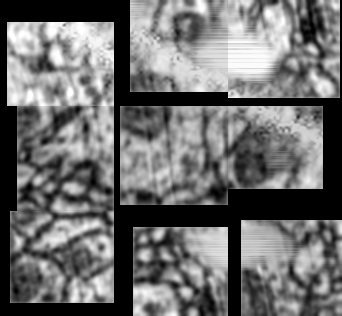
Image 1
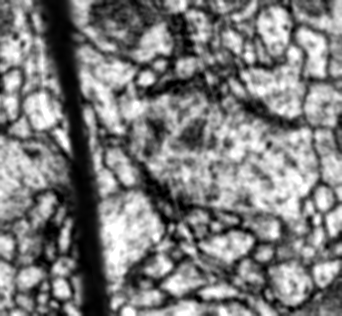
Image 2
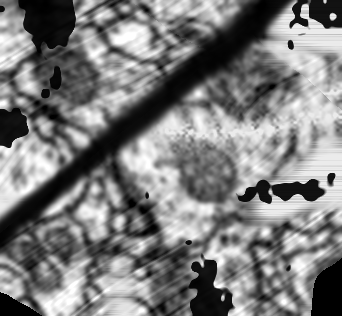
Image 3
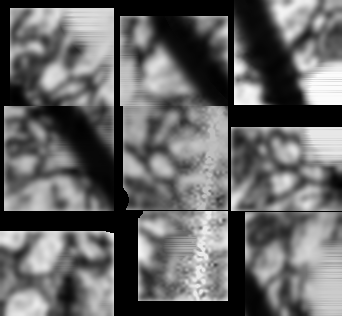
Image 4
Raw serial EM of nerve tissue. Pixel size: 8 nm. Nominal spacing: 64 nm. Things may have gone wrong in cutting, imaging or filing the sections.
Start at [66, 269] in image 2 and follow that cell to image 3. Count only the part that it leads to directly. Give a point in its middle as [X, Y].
[104, 15]

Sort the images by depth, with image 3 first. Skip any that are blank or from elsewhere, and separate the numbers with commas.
3, 1, 4, 2

